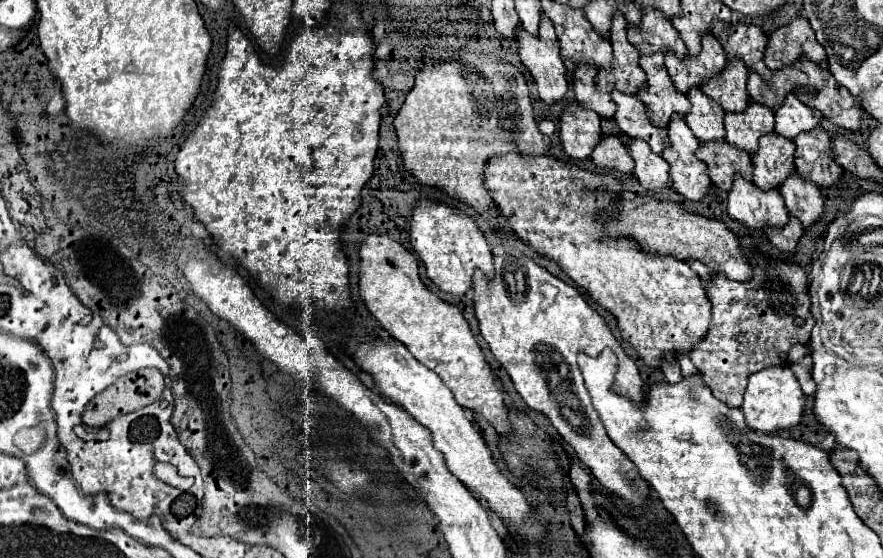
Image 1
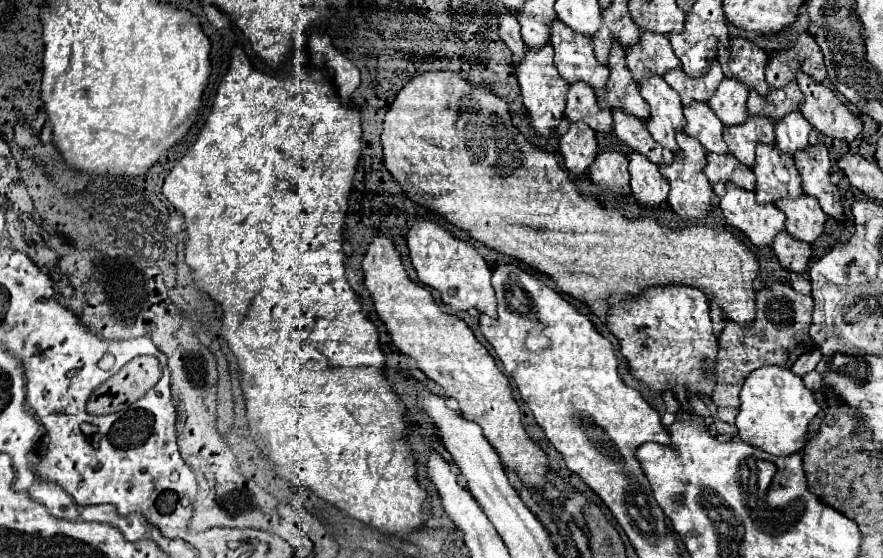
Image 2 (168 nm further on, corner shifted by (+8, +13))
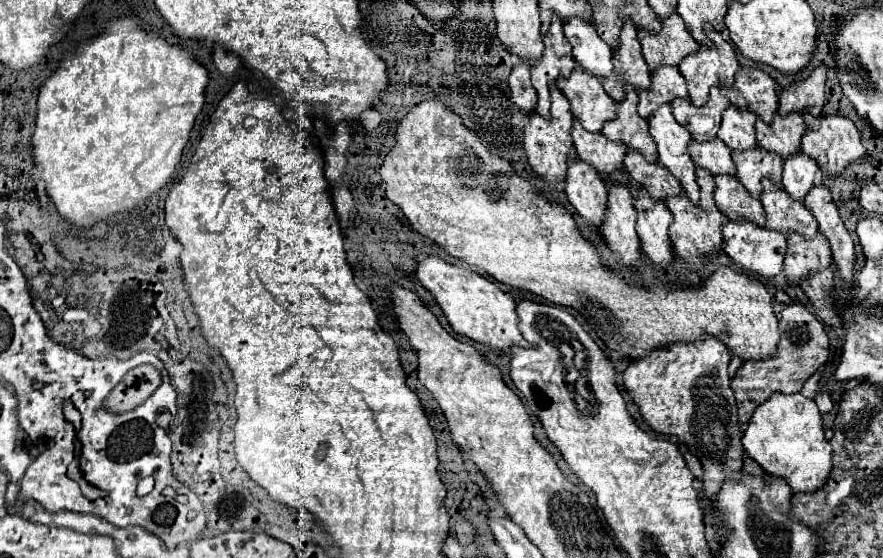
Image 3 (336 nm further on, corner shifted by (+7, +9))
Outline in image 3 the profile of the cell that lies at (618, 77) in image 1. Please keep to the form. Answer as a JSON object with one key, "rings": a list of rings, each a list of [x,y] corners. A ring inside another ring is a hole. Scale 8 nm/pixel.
{"rings":[[[625,84],[625,100],[617,102],[617,118],[607,120],[601,130],[609,140],[621,140],[627,146],[637,148],[647,160],[657,160],[655,140],[649,134],[649,124],[637,114],[637,92]]]}

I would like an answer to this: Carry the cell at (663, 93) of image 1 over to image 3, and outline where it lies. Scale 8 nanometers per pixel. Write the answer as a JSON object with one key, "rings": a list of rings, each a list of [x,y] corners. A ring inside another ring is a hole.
{"rings":[[[661,104],[649,116],[649,132],[657,142],[659,162],[673,172],[687,196],[697,204],[699,186],[695,180],[695,164],[687,152],[691,134],[675,120],[671,104]]]}

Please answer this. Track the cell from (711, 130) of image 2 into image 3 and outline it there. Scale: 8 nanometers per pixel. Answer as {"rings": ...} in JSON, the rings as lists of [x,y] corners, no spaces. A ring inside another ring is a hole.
{"rings":[[[693,138],[689,142],[689,154],[691,154],[691,158],[697,166],[707,168],[713,176],[735,174],[731,150],[719,138],[713,138],[713,140],[707,140],[707,142],[699,142],[699,140]]]}

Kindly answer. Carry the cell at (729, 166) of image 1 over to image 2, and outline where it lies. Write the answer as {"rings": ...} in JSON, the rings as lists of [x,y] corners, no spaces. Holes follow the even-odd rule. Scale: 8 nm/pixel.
{"rings":[[[708,154],[708,164],[704,168],[704,174],[710,180],[710,186],[714,188],[714,194],[718,198],[724,196],[724,188],[728,182],[736,184],[738,188],[748,188],[748,190],[754,190],[756,186],[752,168],[740,164],[732,154],[726,154],[726,156]]]}

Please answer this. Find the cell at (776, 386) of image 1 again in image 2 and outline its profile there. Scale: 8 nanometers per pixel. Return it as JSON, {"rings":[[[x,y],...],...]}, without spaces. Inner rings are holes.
{"rings":[[[764,366],[752,372],[742,386],[740,402],[742,406],[736,416],[738,436],[772,456],[790,456],[792,452],[804,450],[808,442],[808,424],[820,410],[802,378],[780,366]]]}

